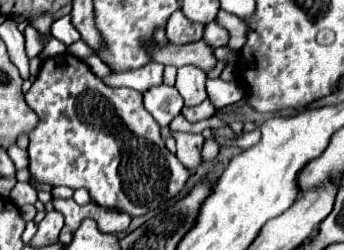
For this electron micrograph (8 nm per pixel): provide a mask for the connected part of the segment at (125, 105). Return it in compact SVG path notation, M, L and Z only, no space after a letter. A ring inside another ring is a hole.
M65 53L43 61L41 71L25 97L29 107L41 115L37 129L29 135L27 151L31 183L49 183L53 187L67 185L71 189L85 187L95 203L125 211L131 217L145 215L183 191L189 171L165 147L159 125L153 121L153 115L143 109L143 95L139 91L105 85L81 59Z

